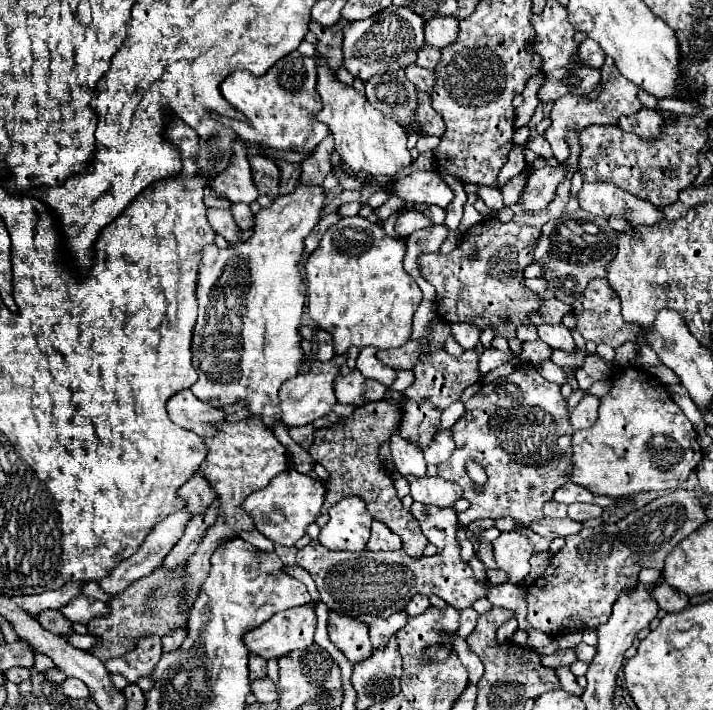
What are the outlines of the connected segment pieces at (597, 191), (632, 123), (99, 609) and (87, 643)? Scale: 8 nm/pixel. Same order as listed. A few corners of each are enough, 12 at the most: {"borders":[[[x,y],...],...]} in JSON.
{"borders":[[[605,181],[583,183],[579,207],[591,215],[623,215],[631,225],[655,225],[653,203]],[[653,109],[621,117],[617,127],[655,139],[663,117]],[[79,595],[61,613],[73,623],[87,625],[109,609],[103,601]],[[71,633],[67,639],[69,645],[87,651],[97,643],[93,635]]]}

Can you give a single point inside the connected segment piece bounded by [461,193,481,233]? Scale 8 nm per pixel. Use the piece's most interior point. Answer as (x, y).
(471, 216)

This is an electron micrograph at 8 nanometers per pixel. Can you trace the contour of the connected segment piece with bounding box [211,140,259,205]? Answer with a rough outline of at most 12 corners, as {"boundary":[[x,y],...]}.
{"boundary":[[233,142],[231,165],[211,189],[231,203],[251,205],[259,197],[247,151]]}

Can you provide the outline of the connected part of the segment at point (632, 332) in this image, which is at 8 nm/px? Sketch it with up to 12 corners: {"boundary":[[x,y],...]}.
{"boundary":[[607,279],[573,303],[585,341],[619,347],[641,327],[621,317]]}

